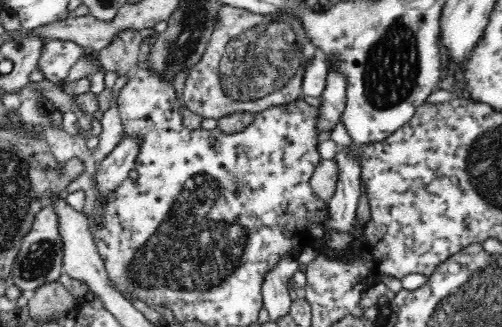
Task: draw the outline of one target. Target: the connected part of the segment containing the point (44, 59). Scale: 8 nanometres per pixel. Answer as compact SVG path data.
M52 39L43 42L40 52L37 69L44 80L55 81L68 76L70 69L86 54L86 49L71 40Z

